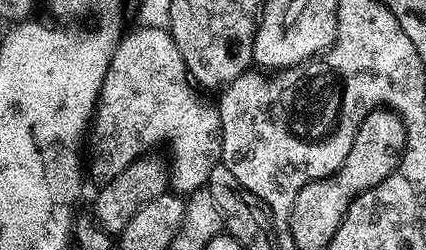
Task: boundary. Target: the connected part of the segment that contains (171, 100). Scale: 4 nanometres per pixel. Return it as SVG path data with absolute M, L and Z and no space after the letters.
M135 27L130 34L125 33L117 44L114 54L111 56L110 66L107 68L106 78L102 82L102 90L100 91L100 99L96 102L96 110L90 121L90 139L86 144L86 164L92 167L92 176L99 182L107 182L115 178L118 174L122 174L122 170L126 170L126 166L130 166L134 161L139 160L141 156L156 150L159 144L166 144L170 148L172 154L172 166L170 162L170 184L177 193L187 194L205 187L210 178L210 170L214 170L216 164L221 163L221 120L220 111L212 103L204 104L203 100L198 96L199 91L193 86L191 77L188 74L188 67L182 59L182 54L178 51L170 32L165 28L142 28Z

